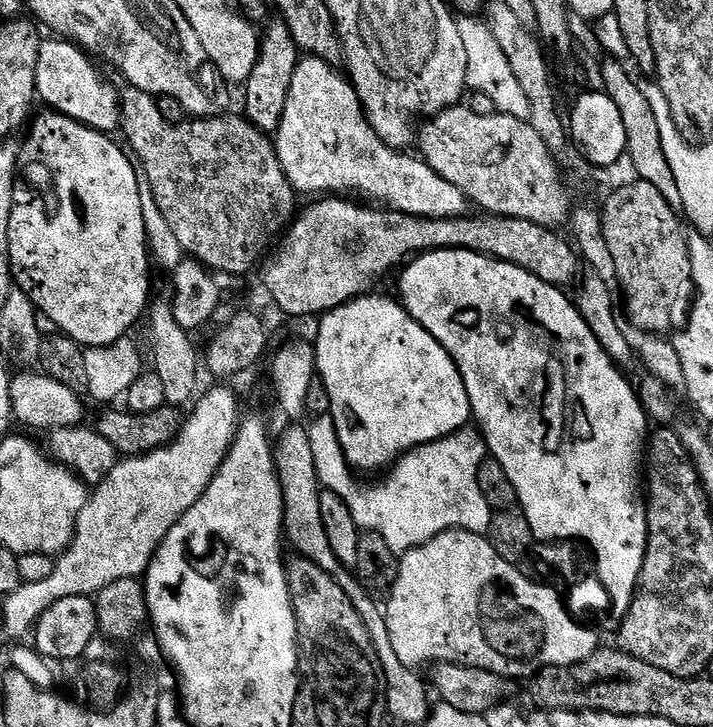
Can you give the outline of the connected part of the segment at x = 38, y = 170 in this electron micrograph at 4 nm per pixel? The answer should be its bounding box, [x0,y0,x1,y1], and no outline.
[8,110,152,349]

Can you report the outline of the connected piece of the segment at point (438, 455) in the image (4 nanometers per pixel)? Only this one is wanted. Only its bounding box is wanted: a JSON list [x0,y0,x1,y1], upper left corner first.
[307,415,494,554]

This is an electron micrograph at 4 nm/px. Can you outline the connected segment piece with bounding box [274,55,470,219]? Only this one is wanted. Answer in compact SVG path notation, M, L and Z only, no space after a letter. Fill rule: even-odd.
M305 55L298 67L294 70L294 82L290 82L290 94L286 98L286 110L282 114L282 122L278 126L278 130L274 133L274 143L276 145L278 160L282 162L282 170L297 193L349 194L348 192L361 192L362 195L369 196L372 199L369 201L378 202L374 200L381 200L379 203L387 206L389 209L405 212L406 215L424 216L426 219L454 218L455 216L463 216L469 211L470 201L468 197L462 194L462 190L458 190L458 186L454 186L454 182L443 180L424 159L417 158L415 155L413 155L414 157L408 156L412 154L404 150L397 150L386 146L386 142L382 142L382 138L378 138L378 134L374 134L374 130L364 113L364 108L360 105L358 94L352 89L351 80L348 79L347 75L339 67L328 64L317 56Z

